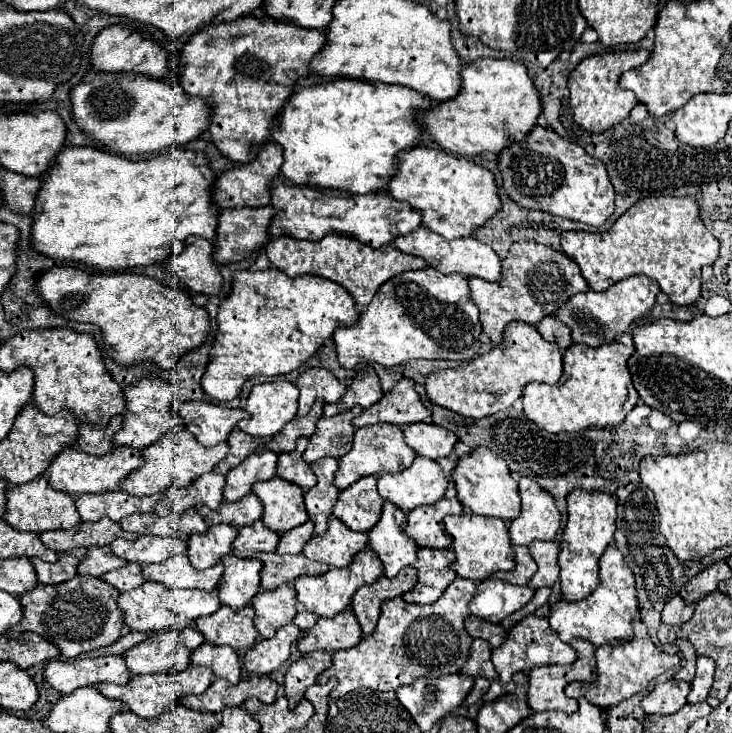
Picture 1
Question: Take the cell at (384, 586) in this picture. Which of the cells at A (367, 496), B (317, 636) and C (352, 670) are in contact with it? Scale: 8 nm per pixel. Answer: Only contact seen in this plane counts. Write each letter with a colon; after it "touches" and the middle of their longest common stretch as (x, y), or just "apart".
A: apart
B: touches (357, 621)
C: touches (379, 612)

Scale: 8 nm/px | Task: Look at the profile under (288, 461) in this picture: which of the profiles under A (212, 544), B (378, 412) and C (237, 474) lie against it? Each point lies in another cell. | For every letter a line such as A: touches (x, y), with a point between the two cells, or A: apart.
A: apart
B: apart
C: touches (276, 464)

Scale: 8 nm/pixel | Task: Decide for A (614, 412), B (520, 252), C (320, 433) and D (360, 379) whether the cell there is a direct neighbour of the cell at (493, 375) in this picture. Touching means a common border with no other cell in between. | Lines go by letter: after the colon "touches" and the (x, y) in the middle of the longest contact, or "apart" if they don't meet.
A: touches (547, 383)
B: touches (511, 322)
C: apart
D: apart

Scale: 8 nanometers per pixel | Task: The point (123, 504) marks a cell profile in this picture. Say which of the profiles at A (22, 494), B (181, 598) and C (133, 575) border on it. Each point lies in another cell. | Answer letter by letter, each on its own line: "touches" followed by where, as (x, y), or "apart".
A: touches (77, 508)
B: apart
C: apart

